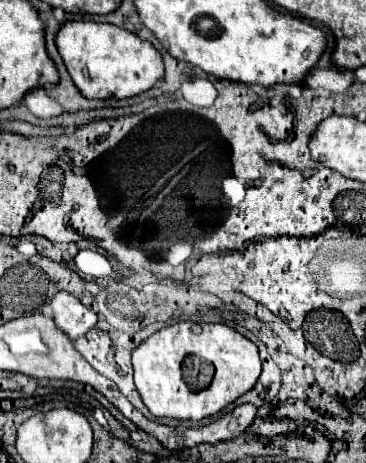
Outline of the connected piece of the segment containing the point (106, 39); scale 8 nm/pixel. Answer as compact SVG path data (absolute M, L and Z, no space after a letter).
M66 22L56 36L56 46L74 84L86 98L130 98L154 88L154 84L164 78L160 52L148 40L114 24Z

